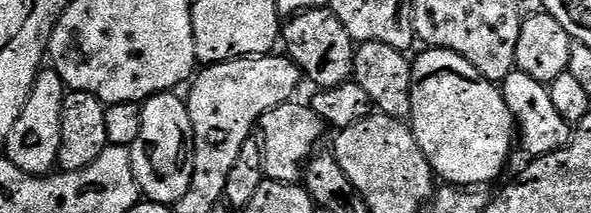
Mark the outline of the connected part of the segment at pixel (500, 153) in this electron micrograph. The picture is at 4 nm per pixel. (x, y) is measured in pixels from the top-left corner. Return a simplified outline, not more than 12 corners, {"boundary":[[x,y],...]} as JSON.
{"boundary":[[464,56],[410,67],[409,125],[443,183],[485,187],[516,142]]}

